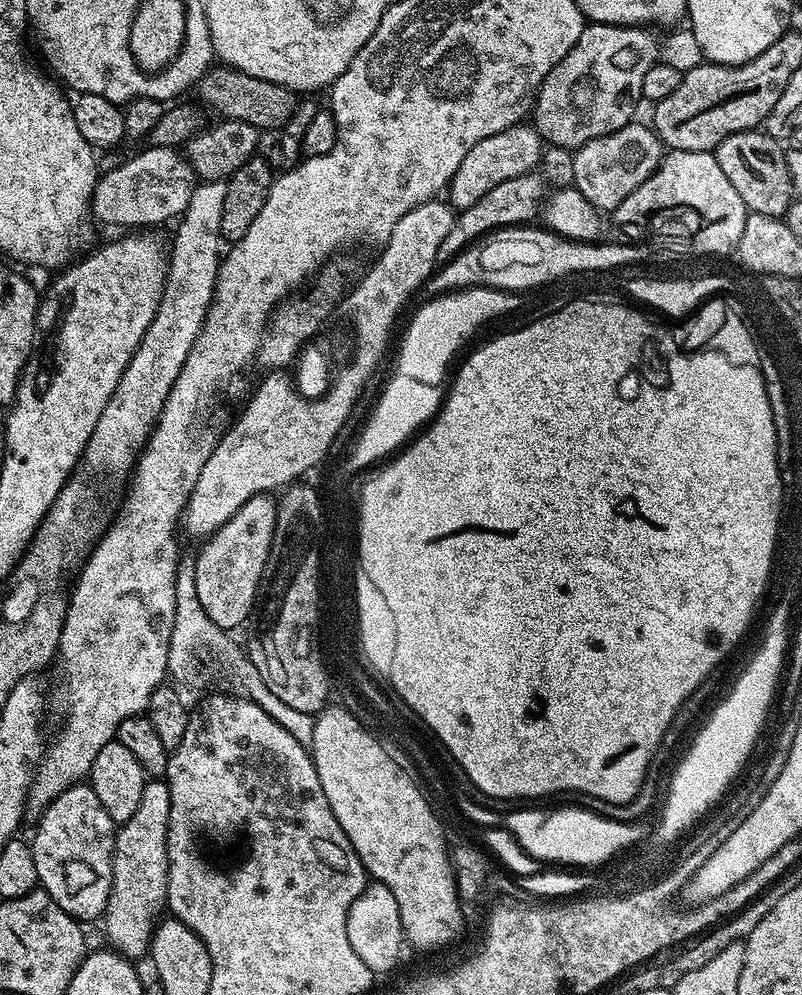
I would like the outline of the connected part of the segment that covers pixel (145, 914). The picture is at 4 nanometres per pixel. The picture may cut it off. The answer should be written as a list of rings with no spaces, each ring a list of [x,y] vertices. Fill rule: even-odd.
[[[152,778],[142,790],[138,810],[130,822],[119,825],[116,850],[112,854],[112,885],[110,898],[104,907],[102,925],[113,949],[129,960],[147,957],[158,917],[168,902],[168,819],[170,790],[164,778]]]

